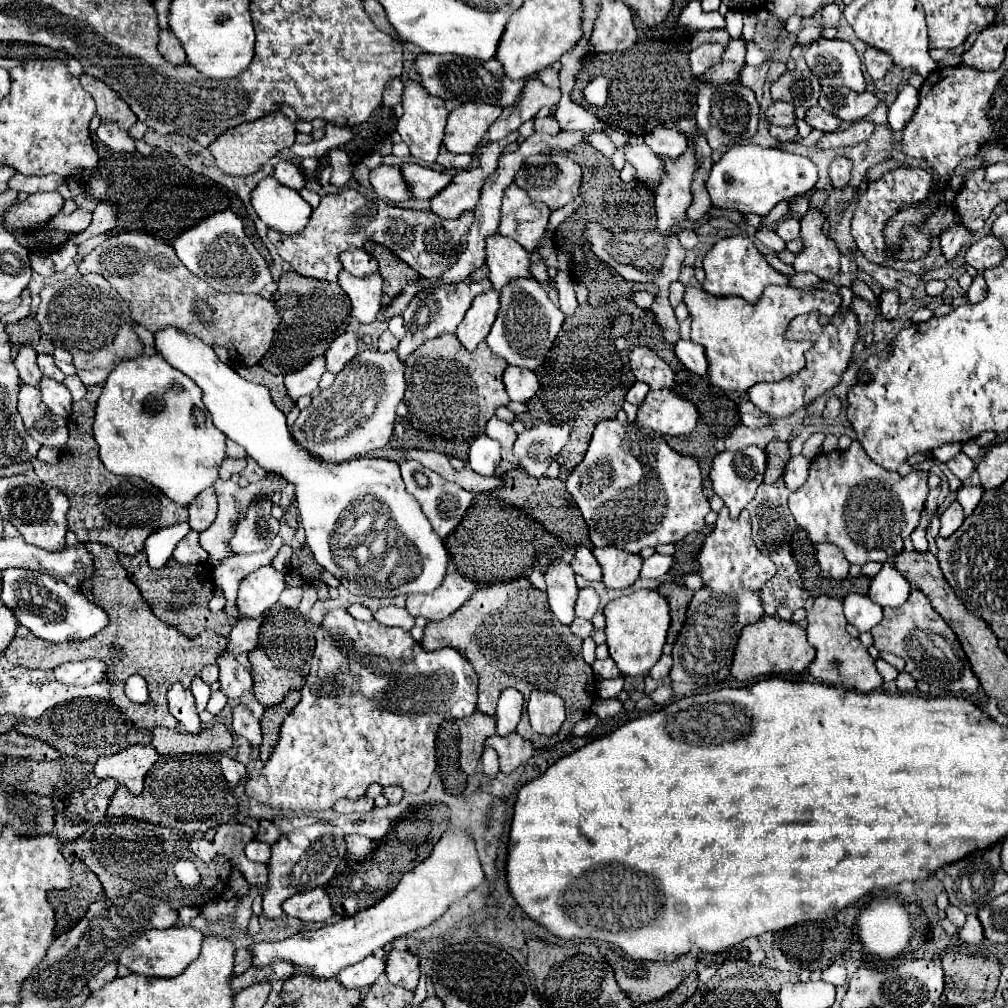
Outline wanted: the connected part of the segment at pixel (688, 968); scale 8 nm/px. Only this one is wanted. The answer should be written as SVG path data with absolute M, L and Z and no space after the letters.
M607 950L607 960L611 964L611 968L615 970L615 978L617 978L617 984L621 984L621 990L633 1000L633 1002L653 1002L653 1000L659 1000L667 993L675 990L691 972L695 972L695 964L697 964L697 958L695 956L679 956L675 960L675 964L671 964L669 970L669 962L658 962L651 964L651 962L635 962L635 976L627 976L627 972L623 972L623 954L617 952L613 954L613 950Z

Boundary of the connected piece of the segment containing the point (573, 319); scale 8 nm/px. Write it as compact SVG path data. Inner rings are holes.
M591 260L587 274L597 278L597 286L591 286L591 302L579 306L575 314L563 322L563 328L555 338L549 356L535 370L541 388L527 402L529 410L517 416L517 420L521 420L525 426L537 426L545 420L569 424L571 438L557 454L557 462L561 464L561 480L565 480L569 472L583 460L593 428L601 420L615 418L623 408L625 394L633 386L629 352L635 346L645 346L645 338L649 336L663 336L663 328L657 324L651 310L641 310L635 308L633 302L627 302L627 292L633 292L635 284L623 280L603 260Z

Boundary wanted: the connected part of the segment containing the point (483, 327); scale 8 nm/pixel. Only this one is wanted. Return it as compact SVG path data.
M489 290L485 294L479 294L473 300L463 322L455 330L457 338L461 340L461 344L467 350L475 350L477 344L485 340L485 336L489 334L491 329L491 324L495 322L497 310L499 310L499 292L497 290Z

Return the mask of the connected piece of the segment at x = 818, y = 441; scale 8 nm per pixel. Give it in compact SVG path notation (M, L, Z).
M821 432L813 434L813 436L805 442L805 446L803 446L803 456L807 456L809 460L811 460L813 456L817 456L817 454L819 454L819 448L821 448L821 444L823 444L823 438L825 438L825 434L821 434Z

